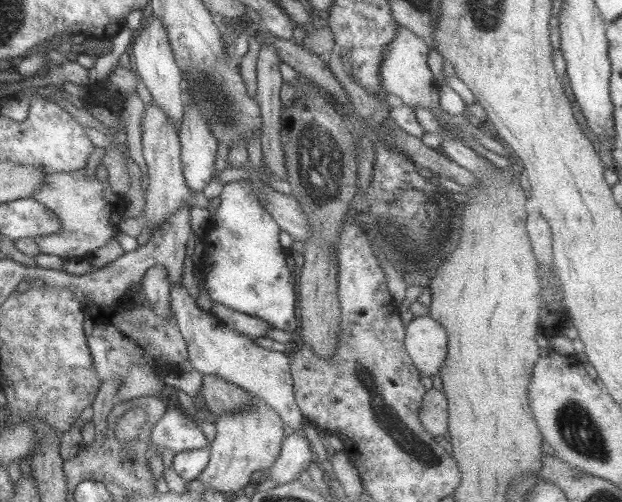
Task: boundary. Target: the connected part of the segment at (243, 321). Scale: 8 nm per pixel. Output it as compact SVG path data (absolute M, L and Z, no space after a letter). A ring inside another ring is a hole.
M211 301L209 312L215 315L219 322L223 322L225 326L238 330L243 334L247 334L247 337L259 339L260 336L266 336L265 332L267 332L267 330L272 329L269 323L255 316L237 312L237 310L227 308L223 306L223 304L217 304L217 302Z

